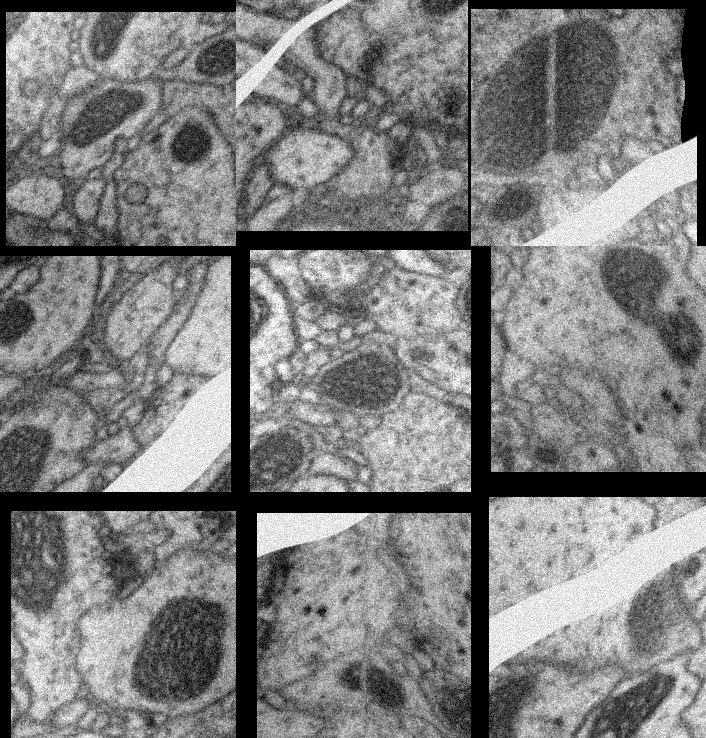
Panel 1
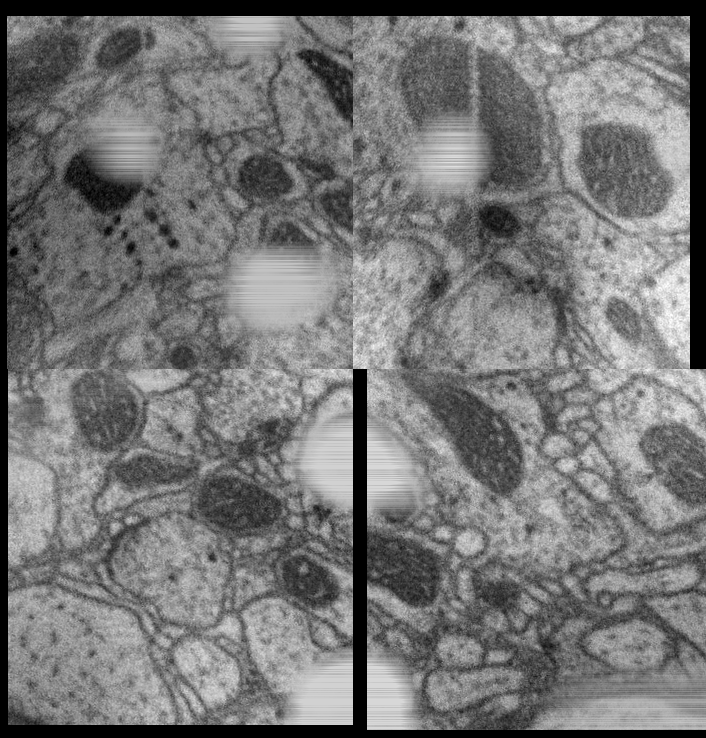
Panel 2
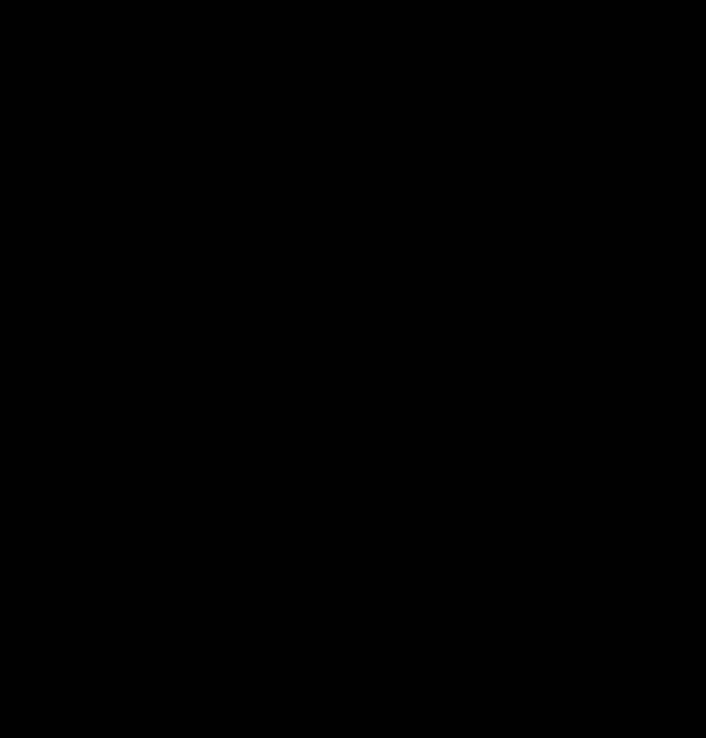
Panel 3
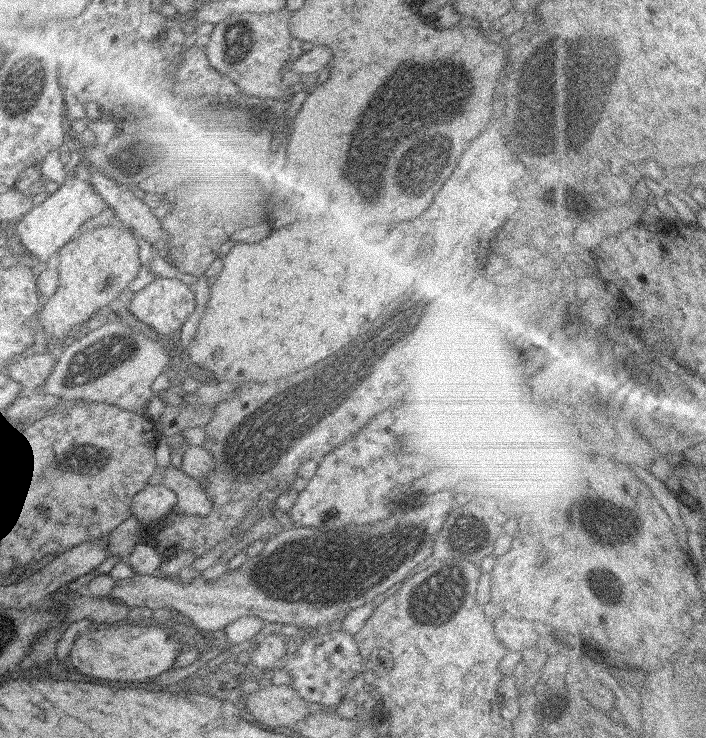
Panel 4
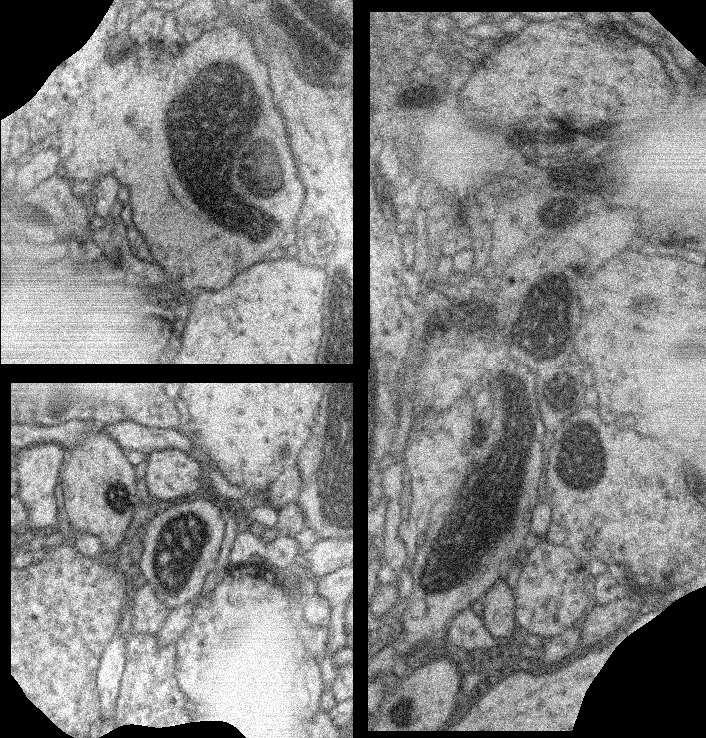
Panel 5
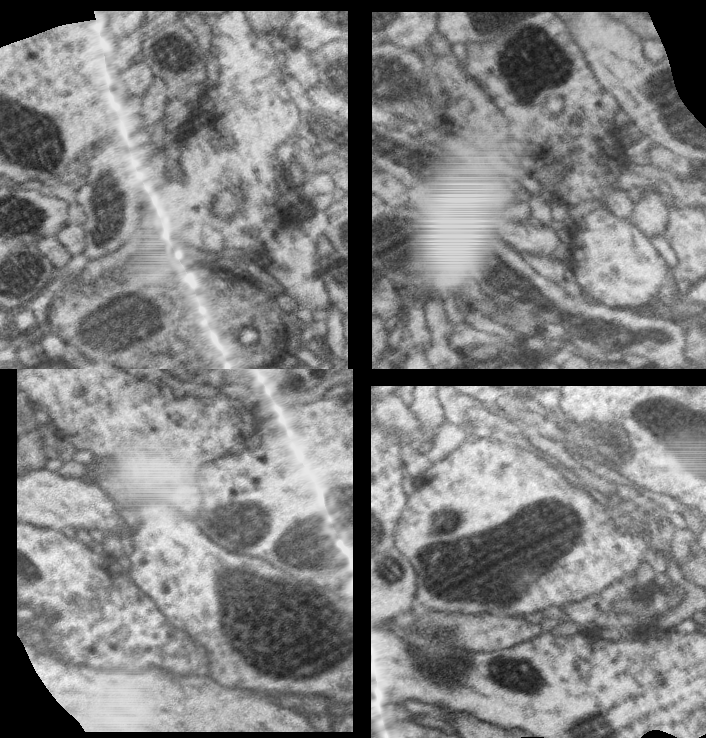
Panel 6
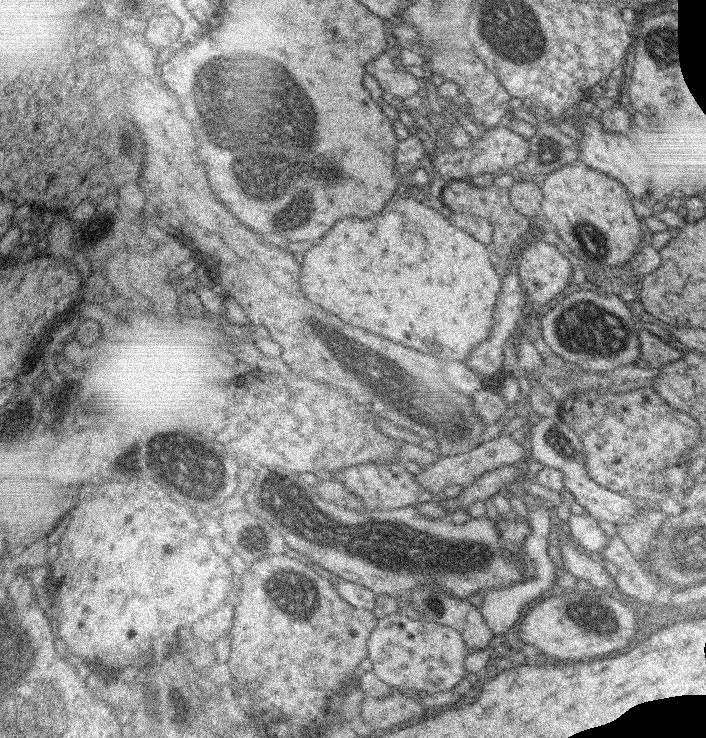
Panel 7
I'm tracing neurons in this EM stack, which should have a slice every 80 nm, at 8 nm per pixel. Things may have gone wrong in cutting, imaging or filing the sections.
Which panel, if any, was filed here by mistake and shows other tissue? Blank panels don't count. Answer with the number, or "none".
6

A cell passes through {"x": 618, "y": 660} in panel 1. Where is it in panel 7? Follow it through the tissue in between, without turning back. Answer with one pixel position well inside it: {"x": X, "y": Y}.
{"x": 409, "y": 276}

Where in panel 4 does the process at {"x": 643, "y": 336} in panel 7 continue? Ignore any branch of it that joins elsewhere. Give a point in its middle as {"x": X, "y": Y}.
{"x": 30, "y": 372}

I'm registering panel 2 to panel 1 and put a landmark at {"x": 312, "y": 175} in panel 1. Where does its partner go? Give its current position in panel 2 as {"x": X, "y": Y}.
{"x": 645, "y": 666}

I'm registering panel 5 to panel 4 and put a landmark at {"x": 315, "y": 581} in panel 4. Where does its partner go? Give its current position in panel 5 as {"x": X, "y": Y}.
{"x": 485, "y": 537}

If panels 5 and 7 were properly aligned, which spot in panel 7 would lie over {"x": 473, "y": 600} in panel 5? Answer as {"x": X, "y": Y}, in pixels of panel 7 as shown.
{"x": 472, "y": 601}

